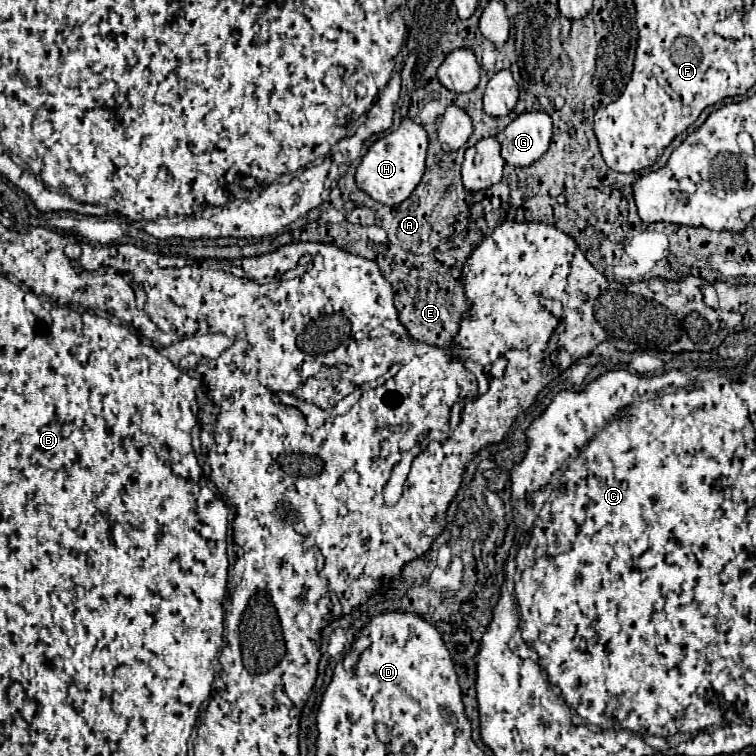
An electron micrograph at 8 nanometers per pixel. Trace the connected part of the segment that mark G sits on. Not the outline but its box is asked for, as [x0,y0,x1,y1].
[499,111,553,167]

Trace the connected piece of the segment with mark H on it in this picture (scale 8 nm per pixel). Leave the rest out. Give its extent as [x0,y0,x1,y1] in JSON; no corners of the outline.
[355,119,427,205]

